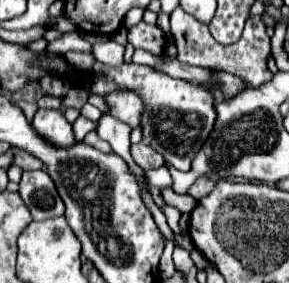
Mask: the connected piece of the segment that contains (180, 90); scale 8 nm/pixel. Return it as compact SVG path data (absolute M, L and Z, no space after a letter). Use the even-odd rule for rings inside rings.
M95 62L93 74L129 88L143 100L143 106L145 106L145 110L141 114L143 142L147 142L153 150L157 150L167 160L167 164L171 164L173 168L177 168L181 172L189 172L195 152L199 152L203 142L209 138L209 130L201 130L195 124L213 124L215 126L215 120L217 120L215 96L211 94L211 90L207 90L199 84L191 84L187 80L175 80L175 78L171 78L163 72L157 72L155 68L143 66L143 64L123 64L117 68L105 68L101 62ZM155 124L173 124L173 126L155 130Z

